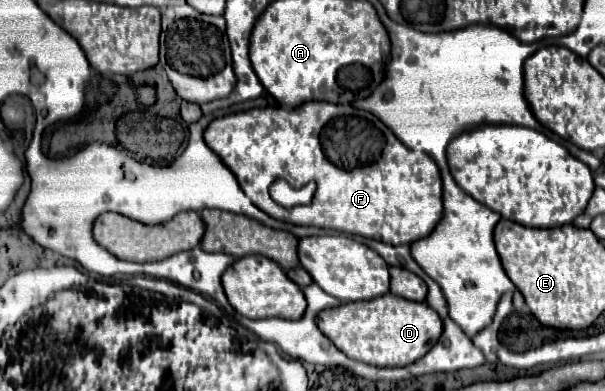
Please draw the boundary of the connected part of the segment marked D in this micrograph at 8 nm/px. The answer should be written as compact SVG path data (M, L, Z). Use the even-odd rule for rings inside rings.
M384 294L364 302L346 302L338 308L322 310L316 316L316 324L346 356L380 368L414 364L442 336L442 320L438 312L434 312L426 302L404 300L394 294Z

